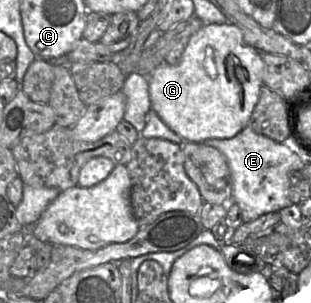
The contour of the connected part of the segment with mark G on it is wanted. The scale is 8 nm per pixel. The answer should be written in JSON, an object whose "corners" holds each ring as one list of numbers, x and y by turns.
{"corners":[[209,24,186,43,178,65,158,66,149,79,152,110,187,142,236,136,249,123,263,84,261,52,248,45,234,24]]}

